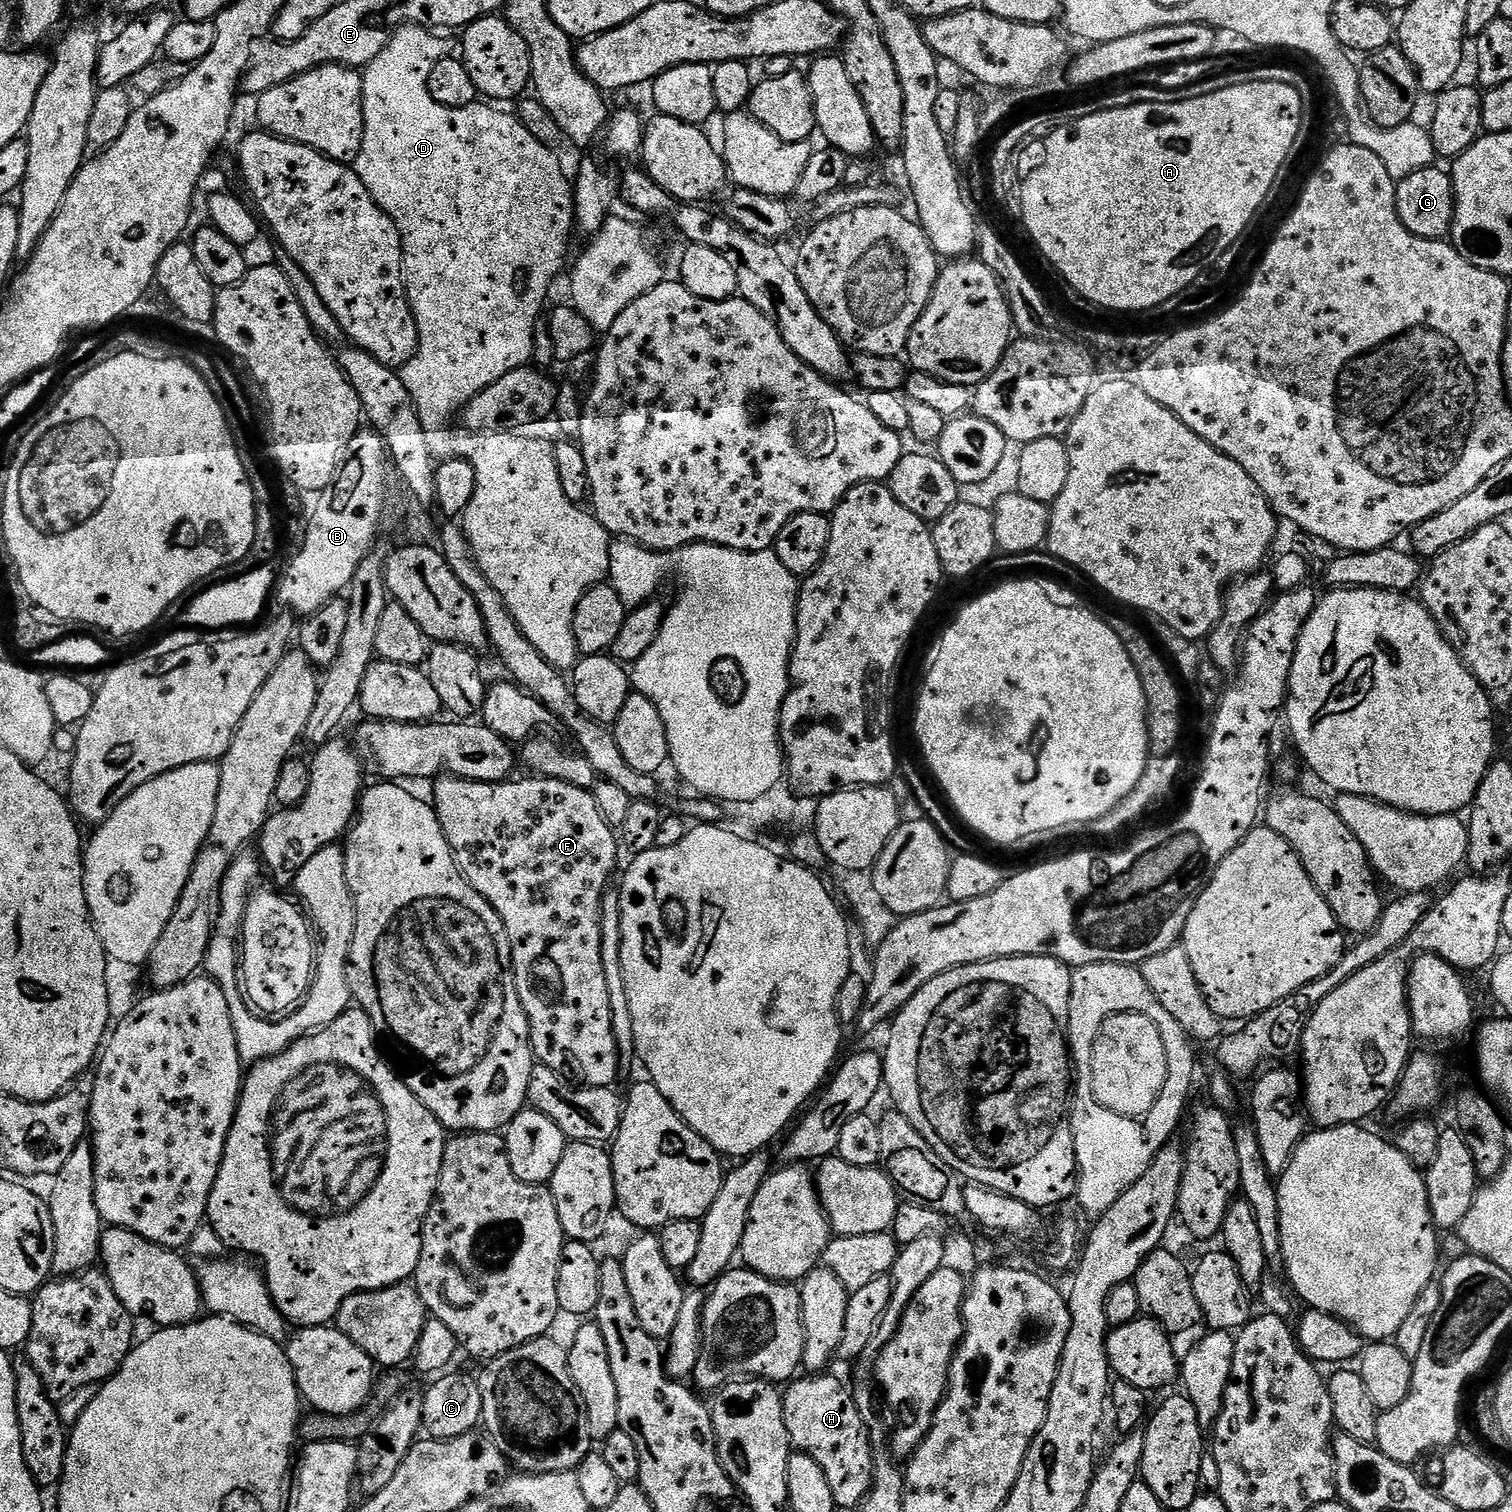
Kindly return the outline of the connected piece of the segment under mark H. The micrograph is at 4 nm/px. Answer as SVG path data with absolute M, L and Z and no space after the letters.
M804 1374L787 1385L784 1397L784 1421L788 1443L798 1452L805 1452L826 1474L837 1509L859 1509L872 1485L874 1447L868 1437L865 1413L856 1405L853 1389L836 1376Z

